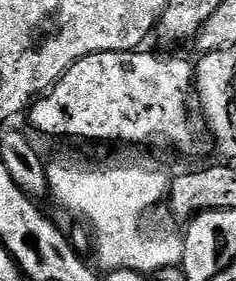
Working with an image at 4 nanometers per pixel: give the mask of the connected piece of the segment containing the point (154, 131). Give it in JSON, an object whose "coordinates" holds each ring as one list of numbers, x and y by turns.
{"coordinates":[[147,51,97,53,80,59,50,90,34,100,28,110,30,125,46,137,75,137,78,141,127,141,130,145,171,145,186,149,194,141,190,126,192,90,196,85,193,64,178,57,157,57]]}

